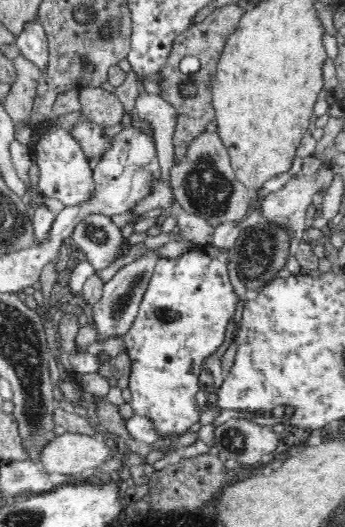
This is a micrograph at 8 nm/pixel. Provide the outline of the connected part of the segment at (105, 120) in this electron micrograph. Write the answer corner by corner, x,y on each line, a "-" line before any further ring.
84,88
79,90
78,99
82,113
92,122
101,125
122,123
124,108
116,94
103,88

